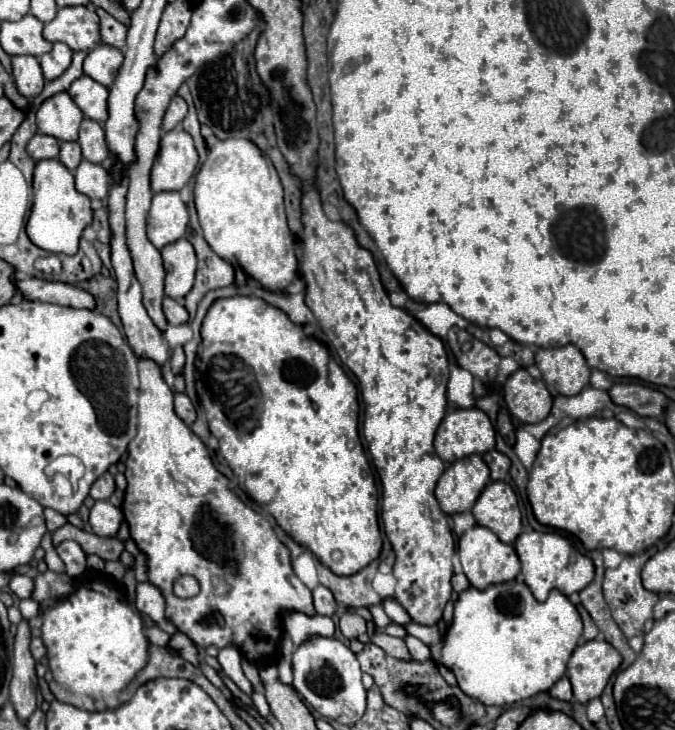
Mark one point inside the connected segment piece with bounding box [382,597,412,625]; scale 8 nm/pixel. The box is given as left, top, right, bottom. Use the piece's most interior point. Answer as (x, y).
(394, 610)

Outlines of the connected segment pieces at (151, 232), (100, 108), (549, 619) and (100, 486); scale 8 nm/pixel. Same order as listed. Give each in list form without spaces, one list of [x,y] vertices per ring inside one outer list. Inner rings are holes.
[[[176,191],[156,193],[146,219],[148,239],[158,249],[162,249],[164,245],[184,237],[188,221],[190,221],[188,209]]]
[[[82,75],[80,79],[76,79],[70,89],[68,89],[70,97],[74,99],[74,103],[82,109],[82,113],[98,123],[104,123],[108,119],[106,115],[106,99],[108,99],[108,89],[100,83],[96,83],[94,79],[90,79],[88,75]]]
[[[506,581],[486,589],[468,587],[454,603],[454,619],[440,641],[440,659],[456,675],[458,687],[484,705],[512,705],[536,693],[548,691],[564,673],[566,663],[582,635],[582,619],[576,607],[560,591],[550,591],[544,603],[536,601],[526,583]]]
[[[104,473],[102,477],[98,477],[90,489],[90,497],[92,499],[110,499],[110,495],[116,491],[116,483],[114,477],[110,473]]]

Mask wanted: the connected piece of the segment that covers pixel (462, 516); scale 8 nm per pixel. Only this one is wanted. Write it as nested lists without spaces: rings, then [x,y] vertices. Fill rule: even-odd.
[[[470,511],[454,515],[454,517],[452,517],[452,521],[454,521],[454,533],[456,533],[458,537],[460,537],[466,529],[470,529],[470,527],[474,527],[474,525],[476,525],[476,519],[474,519],[474,515],[472,515]]]

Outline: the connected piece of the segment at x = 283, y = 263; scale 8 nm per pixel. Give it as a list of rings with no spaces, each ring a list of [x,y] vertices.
[[[226,139],[210,147],[208,159],[196,175],[194,201],[206,243],[210,243],[218,257],[226,259],[228,263],[238,263],[252,279],[270,291],[284,291],[296,279],[298,259],[294,249],[294,235],[286,223],[282,185],[272,161],[254,143],[248,139]]]

